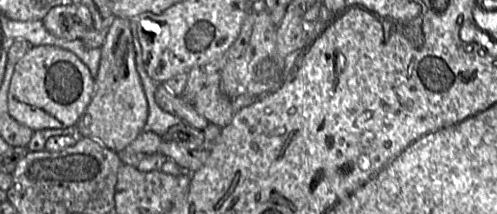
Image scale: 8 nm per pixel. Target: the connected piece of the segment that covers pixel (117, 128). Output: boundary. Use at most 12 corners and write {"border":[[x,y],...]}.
{"border":[[115,16],[95,91],[76,125],[119,152],[144,131],[148,102],[131,21]]}

